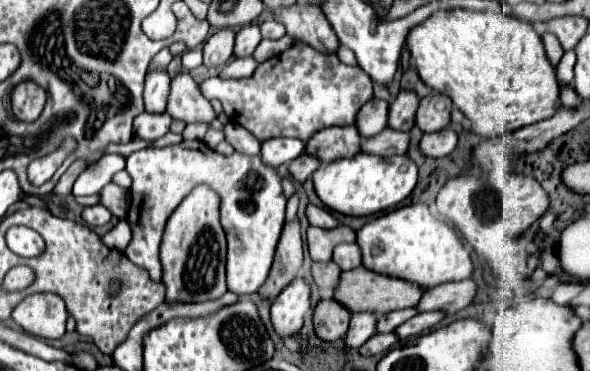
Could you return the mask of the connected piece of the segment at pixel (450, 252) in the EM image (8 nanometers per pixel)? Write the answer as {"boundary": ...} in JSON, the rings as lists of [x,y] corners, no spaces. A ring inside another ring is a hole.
{"boundary":[[[409,204],[373,218],[357,230],[357,246],[361,248],[365,268],[409,280],[423,290],[443,282],[465,280],[473,274],[471,252],[467,246],[459,240],[457,232],[447,222],[435,218],[425,204]]]}

